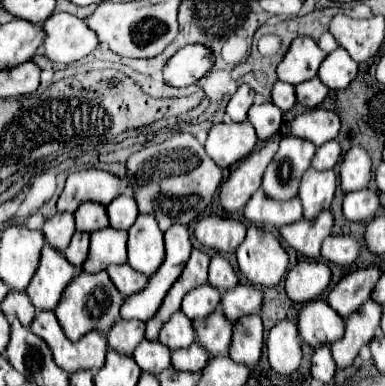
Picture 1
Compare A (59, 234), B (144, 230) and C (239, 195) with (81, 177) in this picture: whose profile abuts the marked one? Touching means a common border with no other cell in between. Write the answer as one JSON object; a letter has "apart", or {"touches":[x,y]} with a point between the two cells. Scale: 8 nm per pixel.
{"A":{"touches":[65,212]},"B":"apart","C":"apart"}

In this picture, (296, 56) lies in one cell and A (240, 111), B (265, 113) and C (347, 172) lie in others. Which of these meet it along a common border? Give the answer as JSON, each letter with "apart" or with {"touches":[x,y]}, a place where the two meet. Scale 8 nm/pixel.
{"A":"apart","B":"apart","C":"apart"}

